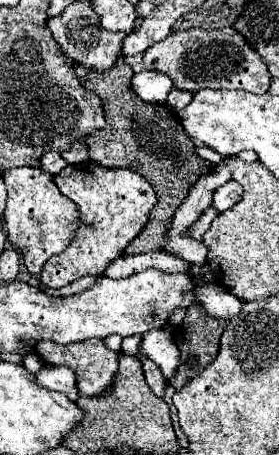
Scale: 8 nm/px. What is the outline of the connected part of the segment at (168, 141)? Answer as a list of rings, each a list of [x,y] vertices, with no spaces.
[[[119,57],[119,63],[115,63],[113,71],[105,71],[103,75],[95,75],[95,71],[83,71],[81,67],[77,67],[75,71],[83,87],[99,95],[107,123],[105,129],[93,131],[87,137],[89,157],[103,167],[125,167],[143,175],[157,193],[157,203],[149,213],[147,225],[127,245],[125,253],[137,255],[137,253],[161,251],[163,243],[167,241],[165,231],[167,223],[171,223],[171,215],[175,213],[179,203],[183,203],[183,199],[187,197],[191,183],[195,183],[199,175],[213,171],[213,163],[201,159],[195,153],[191,137],[185,133],[177,113],[171,107],[161,105],[161,109],[155,109],[153,105],[147,105],[133,95],[133,91],[129,89],[133,69],[125,63],[123,57]]]

